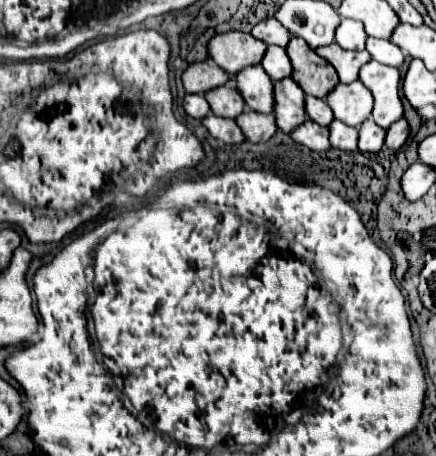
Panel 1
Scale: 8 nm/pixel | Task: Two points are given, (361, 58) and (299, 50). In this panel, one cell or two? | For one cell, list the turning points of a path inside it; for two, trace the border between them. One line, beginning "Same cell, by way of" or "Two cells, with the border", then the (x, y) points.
Two cells, with the border (316, 51), (320, 56), (322, 56), (323, 59), (326, 59), (330, 64), (332, 64), (332, 66), (334, 66), (339, 76), (339, 83)

